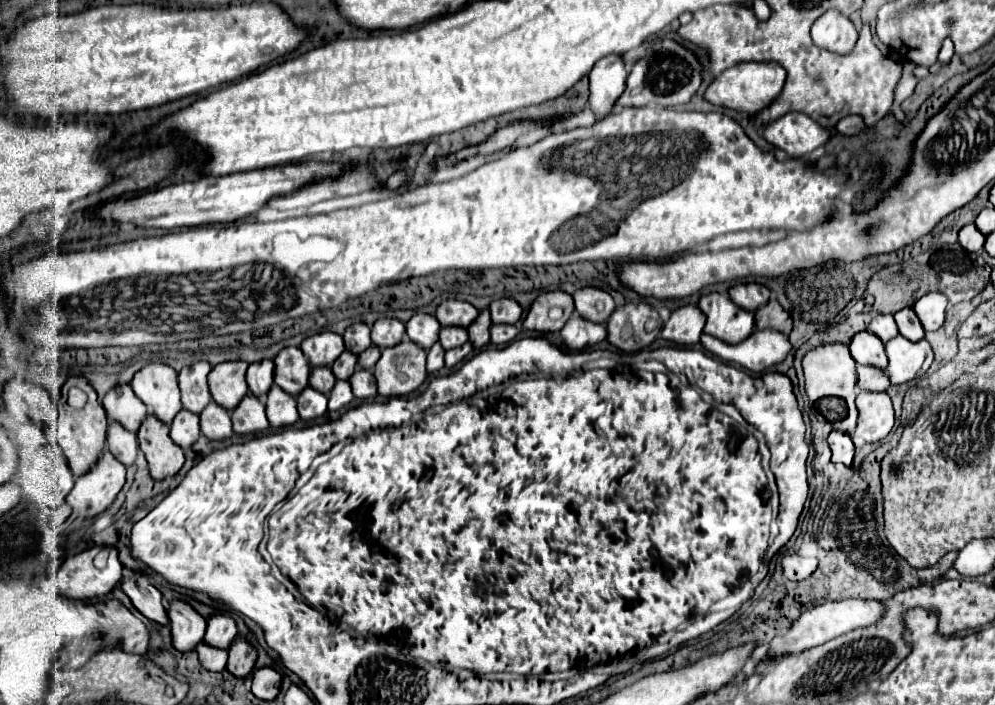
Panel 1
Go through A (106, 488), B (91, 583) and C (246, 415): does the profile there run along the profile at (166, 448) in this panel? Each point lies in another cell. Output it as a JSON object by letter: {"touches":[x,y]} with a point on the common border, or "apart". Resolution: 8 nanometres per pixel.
{"A":"apart","B":"apart","C":"apart"}

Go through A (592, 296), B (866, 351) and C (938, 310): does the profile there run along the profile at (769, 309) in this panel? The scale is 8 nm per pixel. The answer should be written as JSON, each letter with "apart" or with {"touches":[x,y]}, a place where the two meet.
{"A":"apart","B":"apart","C":"apart"}

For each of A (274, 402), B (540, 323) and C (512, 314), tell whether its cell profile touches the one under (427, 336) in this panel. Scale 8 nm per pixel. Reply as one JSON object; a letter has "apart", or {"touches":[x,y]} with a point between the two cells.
{"A":"apart","B":"apart","C":"apart"}

